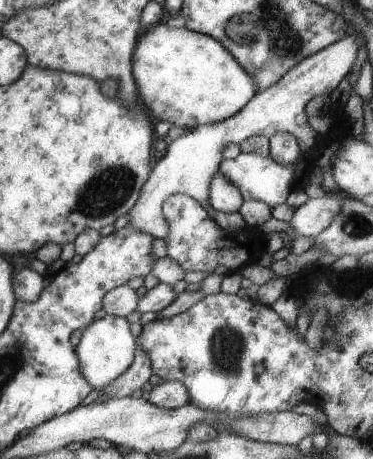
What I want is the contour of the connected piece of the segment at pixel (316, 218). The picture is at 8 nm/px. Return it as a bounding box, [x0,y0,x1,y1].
[288,193,346,236]

